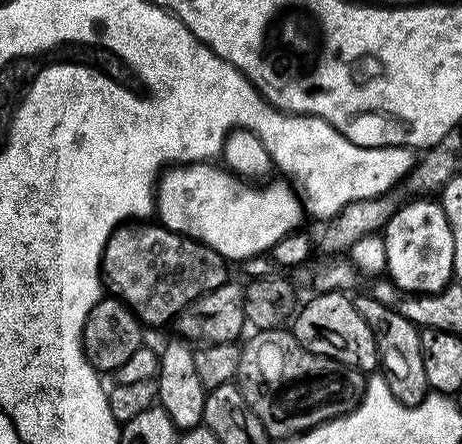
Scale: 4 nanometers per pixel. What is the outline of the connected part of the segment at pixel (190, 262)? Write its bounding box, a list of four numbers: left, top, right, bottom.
[103,224,229,327]

